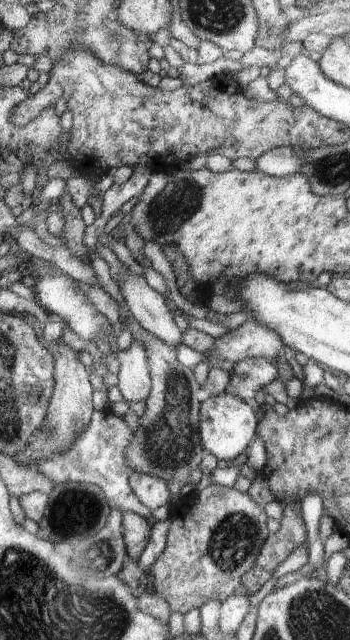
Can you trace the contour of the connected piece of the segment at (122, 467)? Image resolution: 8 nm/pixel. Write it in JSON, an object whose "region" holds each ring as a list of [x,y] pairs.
{"region":[[[108,409],[93,410],[92,426],[88,426],[88,429],[80,433],[75,444],[61,454],[54,454],[51,458],[40,460],[36,463],[36,468],[45,473],[57,488],[66,481],[93,483],[104,492],[111,509],[120,509],[122,513],[137,513],[139,516],[146,517],[154,525],[158,522],[160,514],[146,507],[136,497],[129,484],[130,469],[125,451],[134,435],[135,433],[128,428],[124,419],[114,416],[114,412]]]}

